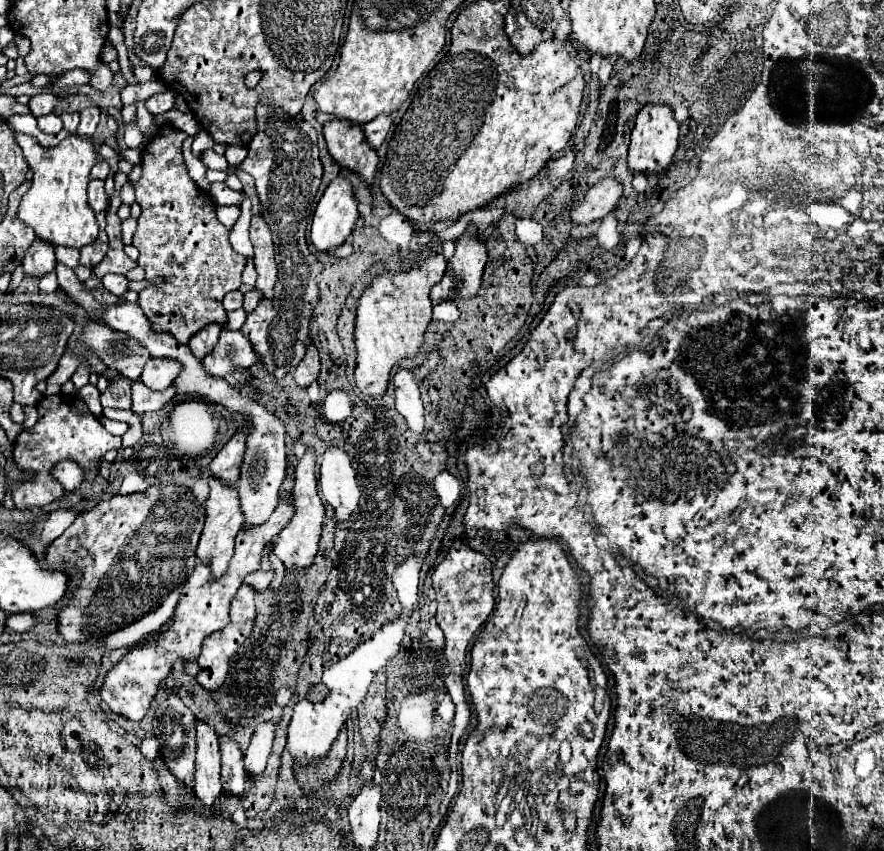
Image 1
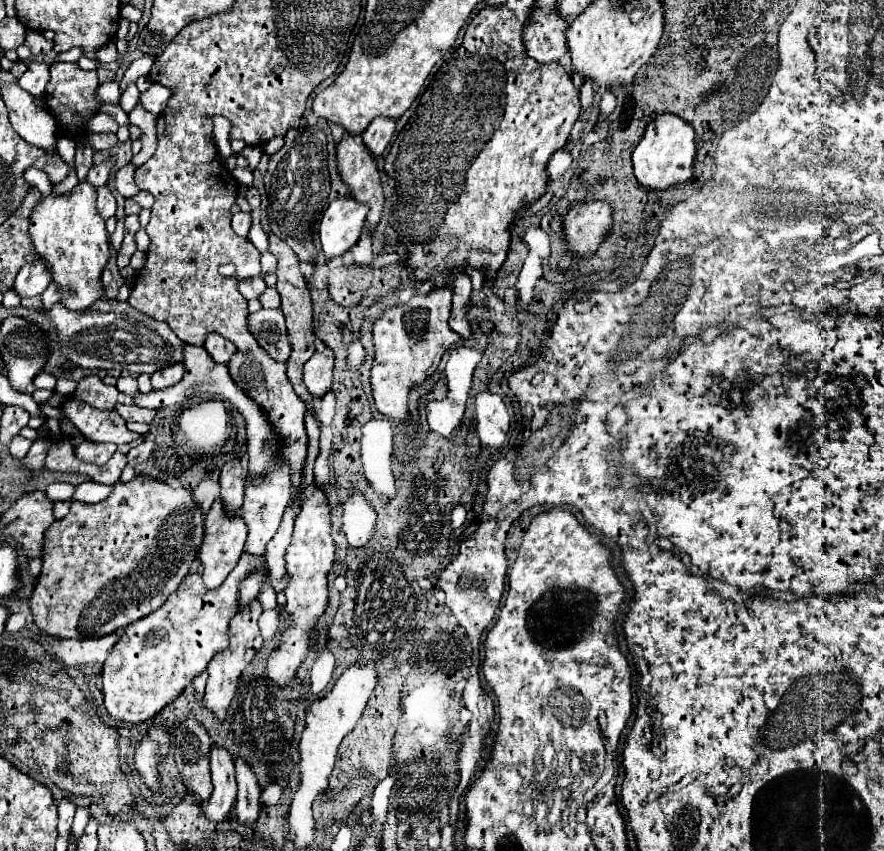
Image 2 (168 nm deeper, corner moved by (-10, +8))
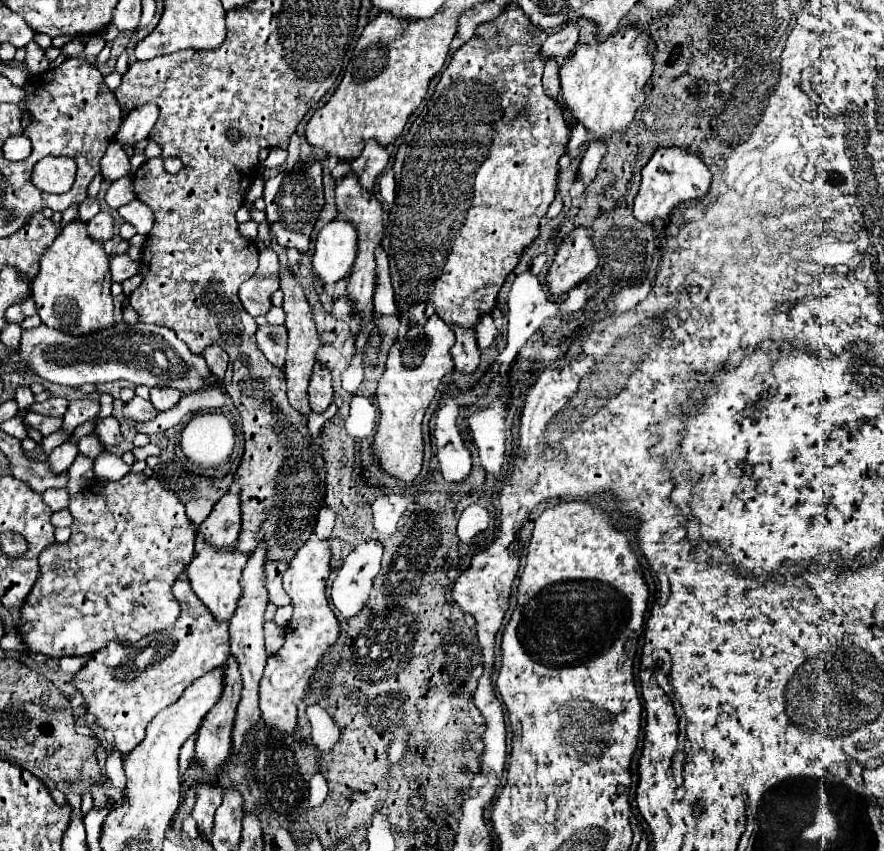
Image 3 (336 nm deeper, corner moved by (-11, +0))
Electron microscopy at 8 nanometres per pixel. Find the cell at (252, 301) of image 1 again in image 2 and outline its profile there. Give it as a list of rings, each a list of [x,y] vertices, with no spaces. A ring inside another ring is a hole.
[[[266,289],[262,295],[260,295],[260,303],[262,307],[270,307],[270,309],[280,309],[280,295],[276,289]]]

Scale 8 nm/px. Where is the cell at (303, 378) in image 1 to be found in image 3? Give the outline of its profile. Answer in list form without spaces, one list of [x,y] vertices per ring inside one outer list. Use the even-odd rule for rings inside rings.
[[[317,367],[313,371],[307,397],[311,409],[317,413],[325,411],[333,403],[333,381],[331,381],[331,371],[327,367]]]

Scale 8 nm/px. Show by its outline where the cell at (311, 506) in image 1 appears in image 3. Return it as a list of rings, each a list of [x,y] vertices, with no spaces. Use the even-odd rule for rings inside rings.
[[[313,533],[305,545],[289,561],[283,575],[283,587],[291,597],[293,617],[285,629],[285,645],[267,659],[263,679],[259,683],[259,707],[267,727],[275,727],[283,733],[293,733],[297,725],[297,703],[303,697],[307,685],[313,681],[317,665],[323,661],[329,645],[339,635],[339,621],[329,609],[325,597],[325,583],[331,573],[331,549],[329,539],[317,539]]]

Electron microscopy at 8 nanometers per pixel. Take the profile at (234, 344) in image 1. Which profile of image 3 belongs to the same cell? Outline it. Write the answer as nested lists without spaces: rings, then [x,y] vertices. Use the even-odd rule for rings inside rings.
[[[261,325],[257,329],[257,345],[263,355],[277,367],[285,365],[287,357],[287,329],[285,325]]]

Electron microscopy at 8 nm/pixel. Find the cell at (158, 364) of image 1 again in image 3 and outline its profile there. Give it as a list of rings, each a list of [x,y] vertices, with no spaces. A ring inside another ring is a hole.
[[[153,387],[151,389],[151,403],[155,405],[157,411],[171,409],[173,405],[177,405],[179,399],[181,399],[181,391],[173,387]]]

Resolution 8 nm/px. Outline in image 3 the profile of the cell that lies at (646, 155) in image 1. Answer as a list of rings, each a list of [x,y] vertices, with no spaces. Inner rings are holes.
[[[679,147],[657,149],[641,171],[641,187],[633,203],[633,215],[637,221],[643,221],[643,223],[653,219],[665,219],[675,205],[689,199],[703,197],[709,189],[709,183],[711,183],[709,169],[691,151],[679,149]]]

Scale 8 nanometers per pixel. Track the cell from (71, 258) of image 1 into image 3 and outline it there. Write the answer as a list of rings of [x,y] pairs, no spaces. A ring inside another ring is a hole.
[[[119,321],[109,329],[81,337],[55,331],[41,323],[39,327],[23,331],[21,357],[35,369],[39,377],[71,387],[127,379],[135,385],[161,385],[175,387],[181,393],[193,393],[203,389],[203,379],[209,375],[205,359],[191,353],[173,329],[153,323],[127,325],[125,321]]]

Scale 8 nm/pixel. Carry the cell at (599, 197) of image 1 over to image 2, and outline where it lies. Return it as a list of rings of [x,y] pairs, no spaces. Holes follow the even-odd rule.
[[[606,201],[574,205],[564,217],[566,249],[576,257],[590,257],[598,251],[610,231],[612,207]]]

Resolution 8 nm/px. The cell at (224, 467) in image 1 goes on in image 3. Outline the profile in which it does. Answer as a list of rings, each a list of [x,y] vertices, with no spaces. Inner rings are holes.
[[[227,491],[213,507],[211,515],[199,525],[205,541],[213,547],[231,547],[241,531],[241,501],[239,495]]]

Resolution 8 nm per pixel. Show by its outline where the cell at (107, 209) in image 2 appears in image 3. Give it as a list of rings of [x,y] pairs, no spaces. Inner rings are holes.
[[[107,211],[97,213],[97,215],[87,223],[89,235],[93,235],[93,239],[99,239],[99,241],[111,239],[111,237],[113,237],[113,227],[115,227],[115,221],[113,221],[113,217],[111,217]]]

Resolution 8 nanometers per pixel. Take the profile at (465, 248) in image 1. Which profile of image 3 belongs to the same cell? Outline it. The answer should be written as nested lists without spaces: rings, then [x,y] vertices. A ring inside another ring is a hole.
[[[455,327],[455,345],[451,347],[451,355],[455,361],[455,367],[459,371],[475,371],[479,365],[479,347],[477,347],[477,337],[475,329],[463,329]]]

